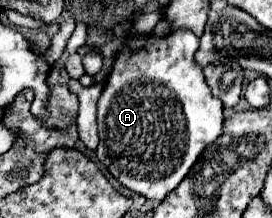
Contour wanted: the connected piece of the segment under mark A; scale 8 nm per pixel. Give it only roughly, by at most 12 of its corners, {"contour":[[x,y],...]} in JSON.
{"contour":[[129,37],[97,159],[163,201],[221,135],[199,37]]}

